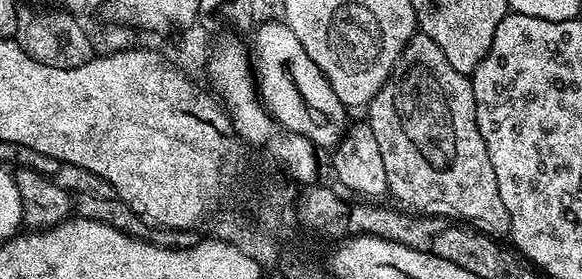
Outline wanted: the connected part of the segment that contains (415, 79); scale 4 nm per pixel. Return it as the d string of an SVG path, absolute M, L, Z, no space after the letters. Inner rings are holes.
M416 34L406 44L406 48L400 54L396 66L391 70L390 76L384 82L381 90L375 94L373 100L368 105L370 117L368 123L372 134L376 134L376 143L380 145L380 155L384 157L384 171L388 173L388 192L392 197L395 196L399 205L413 210L419 214L428 216L440 216L449 218L454 222L465 222L469 227L486 233L495 238L506 238L510 235L510 219L508 218L508 206L500 202L500 186L496 186L496 170L492 170L492 162L488 158L488 146L476 126L476 98L474 97L474 85L470 76L460 74L453 66L448 63L448 58L444 58L444 50L432 42L432 38Z

